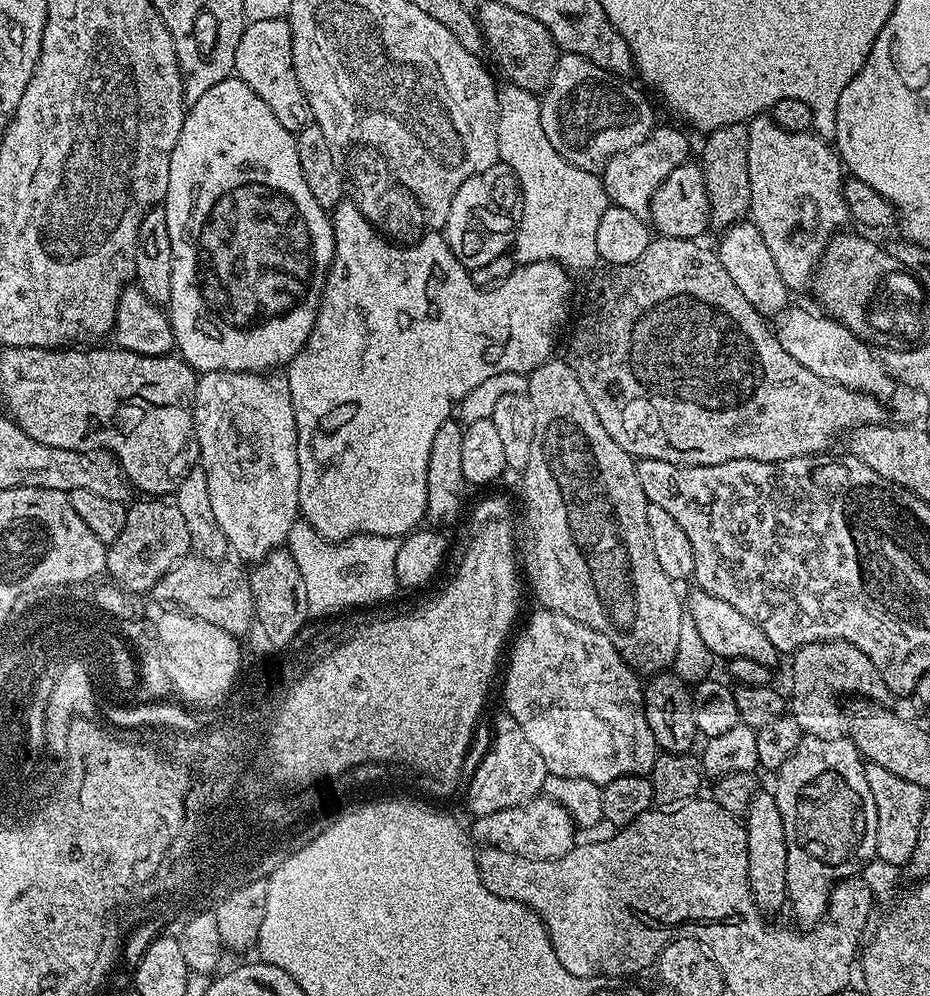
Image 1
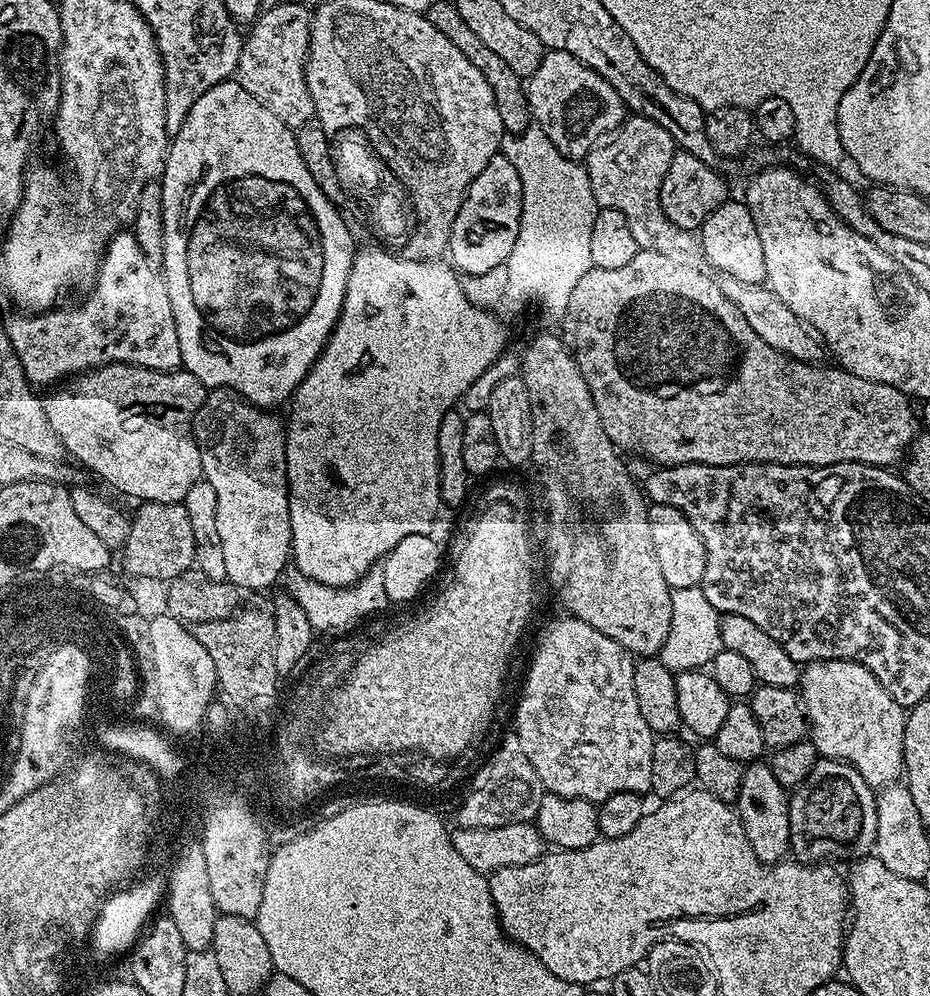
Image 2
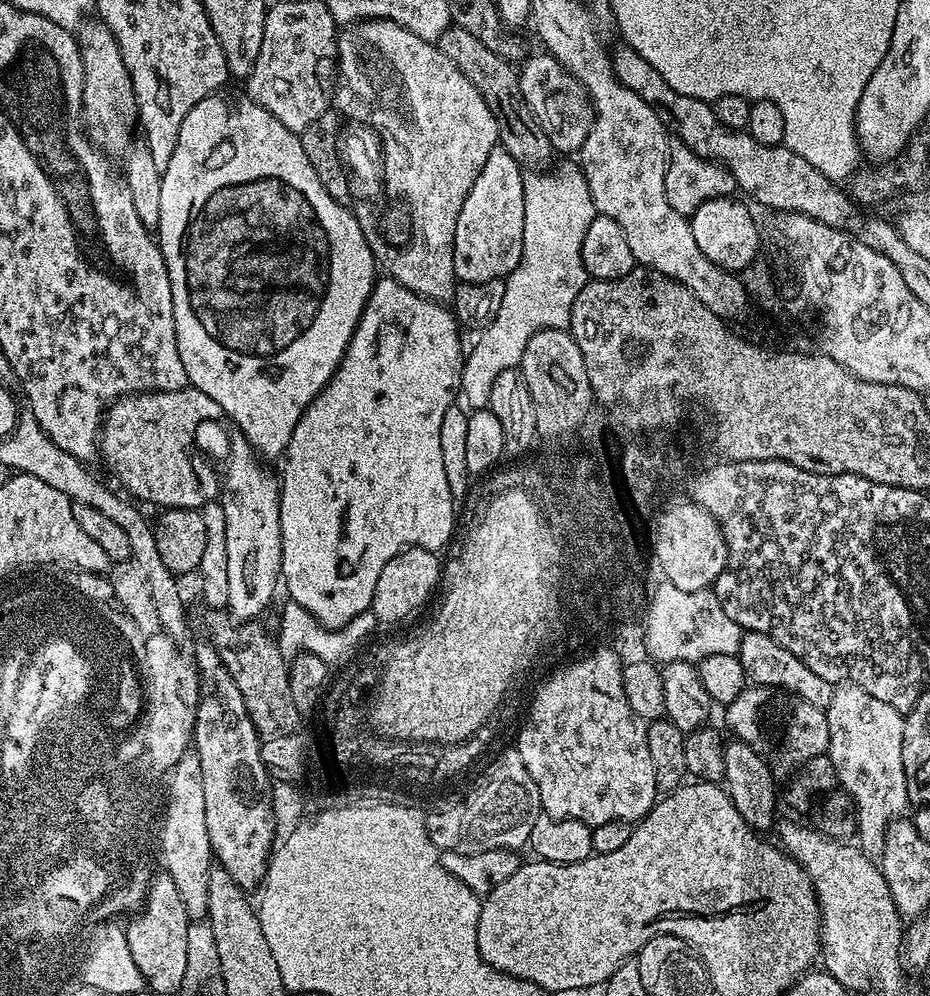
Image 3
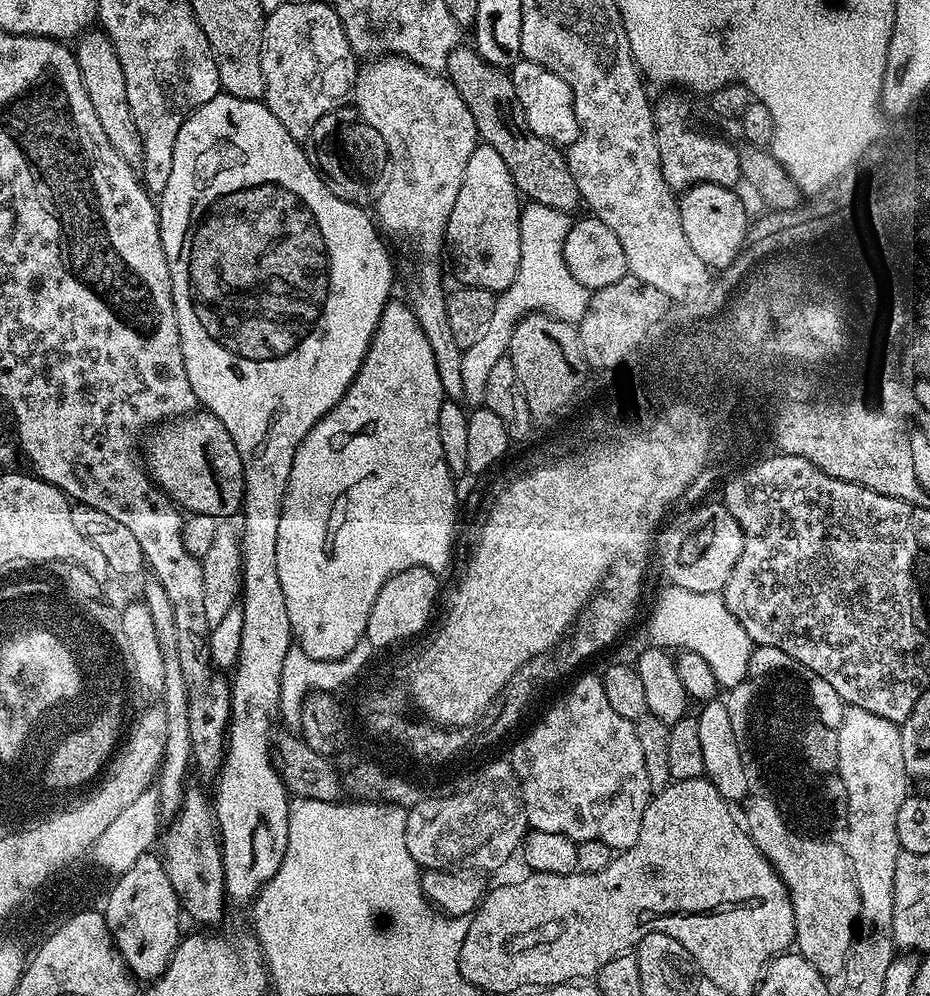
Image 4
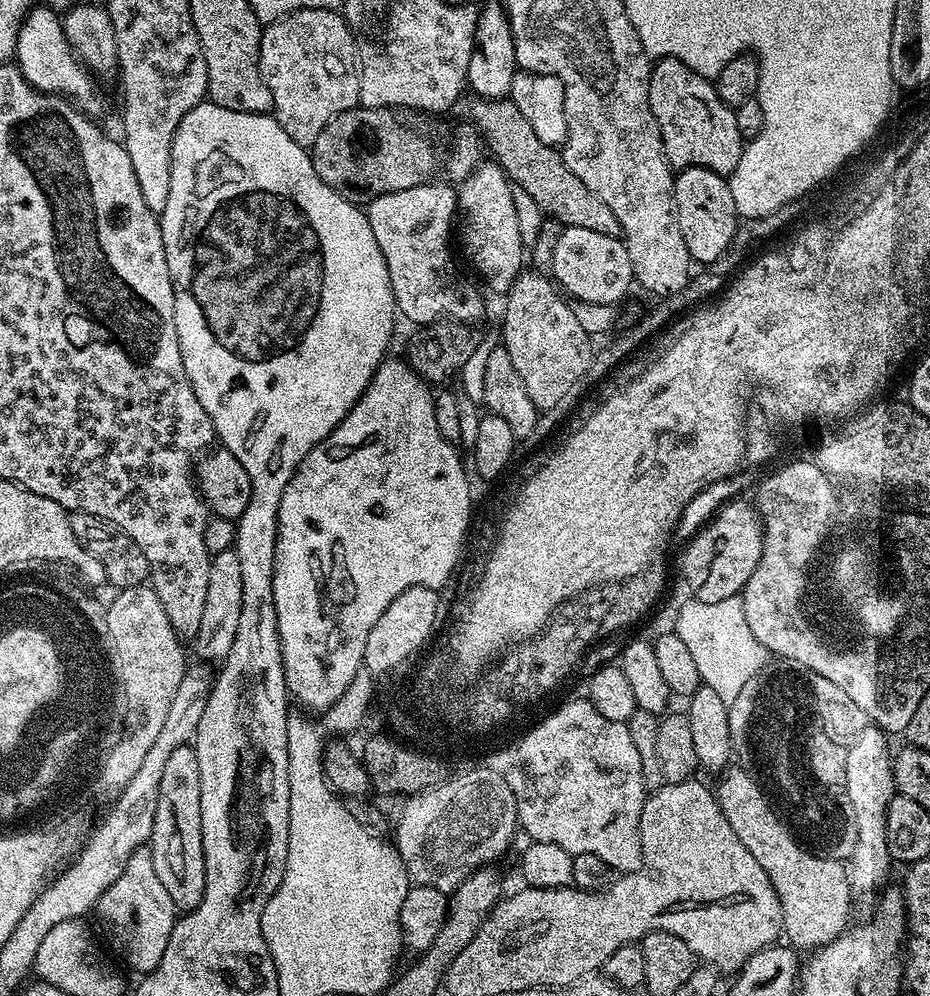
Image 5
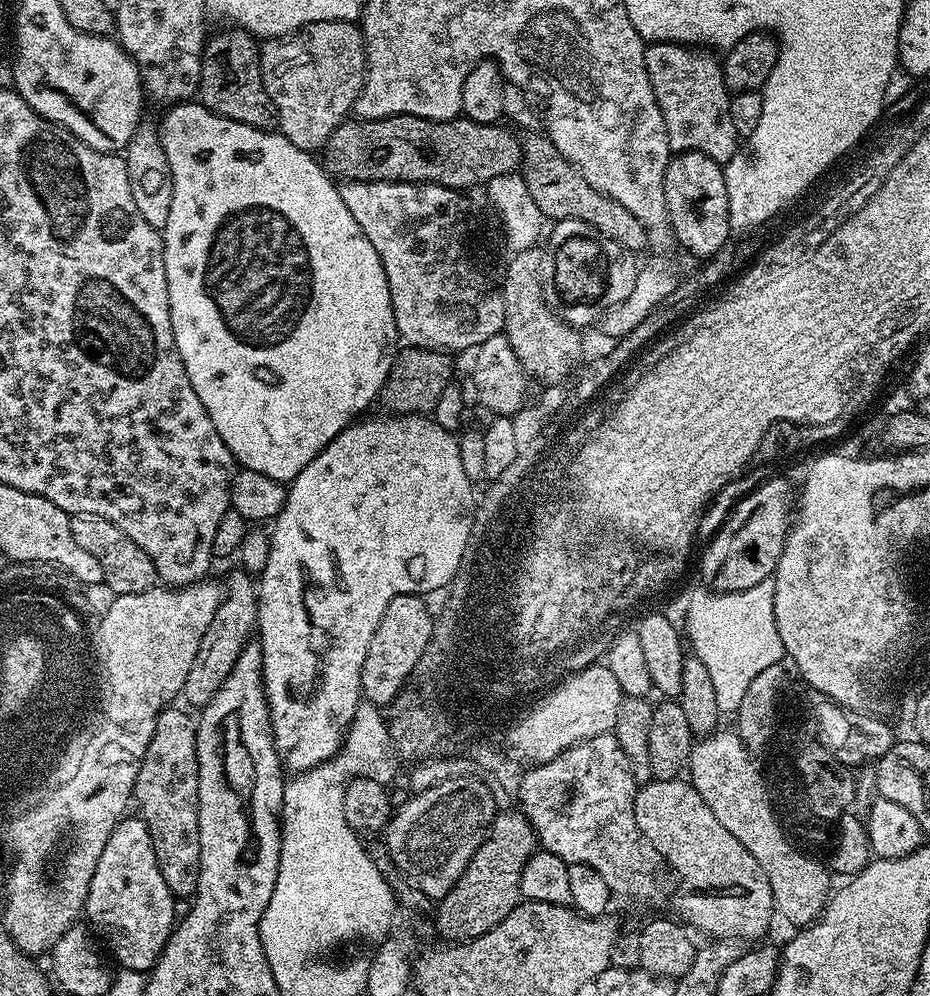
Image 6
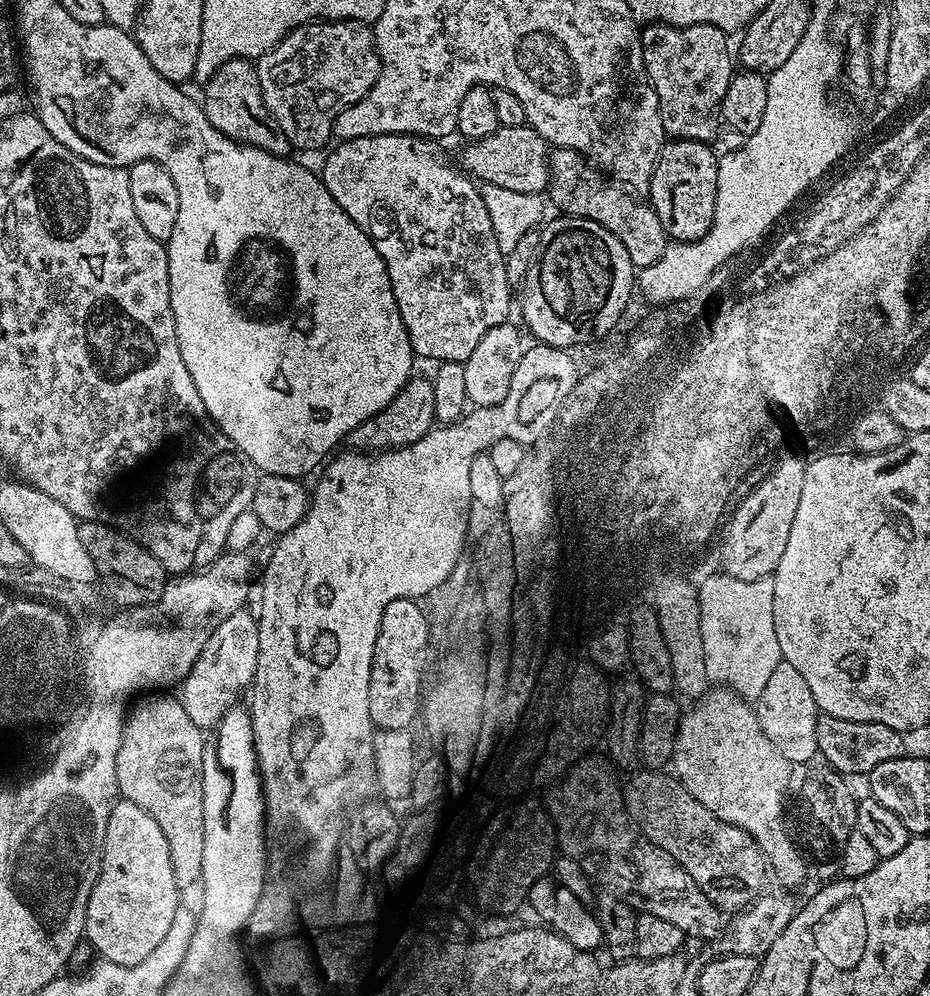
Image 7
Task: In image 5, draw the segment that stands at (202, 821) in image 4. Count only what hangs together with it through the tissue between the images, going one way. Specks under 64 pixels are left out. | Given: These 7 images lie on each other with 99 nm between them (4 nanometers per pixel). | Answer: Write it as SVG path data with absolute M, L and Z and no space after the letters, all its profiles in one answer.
M195 747L178 748L166 761L166 770L162 770L162 782L158 785L158 806L154 809L154 830L150 847L154 874L158 874L158 882L162 882L166 894L170 894L170 902L174 902L174 906L181 913L190 912L199 906L204 897L206 866L202 850L202 778L198 774Z

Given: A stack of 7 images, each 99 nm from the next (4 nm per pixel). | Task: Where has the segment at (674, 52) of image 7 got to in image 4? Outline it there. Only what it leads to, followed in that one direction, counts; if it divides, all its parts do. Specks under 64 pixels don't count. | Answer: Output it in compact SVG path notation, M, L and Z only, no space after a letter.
M664 96L655 101L652 117L658 142L658 158L662 166L662 178L671 186L673 193L683 194L695 184L713 184L735 189L741 183L740 152L728 140L707 136L696 129L692 121L692 104L684 96Z

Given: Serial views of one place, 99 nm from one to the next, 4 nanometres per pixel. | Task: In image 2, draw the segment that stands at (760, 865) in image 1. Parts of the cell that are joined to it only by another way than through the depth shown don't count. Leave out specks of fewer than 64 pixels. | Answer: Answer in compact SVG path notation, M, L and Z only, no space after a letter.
M749 763L742 774L742 784L736 795L734 807L750 838L750 847L763 864L778 864L790 852L790 810L788 809L789 793L774 778L771 763Z

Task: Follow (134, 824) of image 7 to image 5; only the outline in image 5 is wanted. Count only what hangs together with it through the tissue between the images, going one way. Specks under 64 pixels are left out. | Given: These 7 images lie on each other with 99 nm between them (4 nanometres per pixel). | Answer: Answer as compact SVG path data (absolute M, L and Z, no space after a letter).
M145 846L130 854L126 870L118 874L114 886L110 886L110 890L106 890L96 903L94 916L100 919L103 939L112 943L113 950L134 971L147 974L156 969L158 962L162 962L166 942L170 942L170 934L178 919L178 910L174 902L170 902L170 894L166 894L162 882L158 882L158 874L154 874L151 847Z

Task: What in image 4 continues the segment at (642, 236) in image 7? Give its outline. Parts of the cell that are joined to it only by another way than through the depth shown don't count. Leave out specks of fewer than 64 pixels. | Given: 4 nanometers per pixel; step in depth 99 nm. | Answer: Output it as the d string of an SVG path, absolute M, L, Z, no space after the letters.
M461 46L448 55L446 75L462 94L466 106L474 114L477 137L494 146L502 162L510 170L521 197L533 204L549 204L552 208L572 210L581 203L580 191L570 174L565 153L549 140L538 138L526 122L526 114L514 94L514 82L507 71L490 66L477 53L475 47Z

